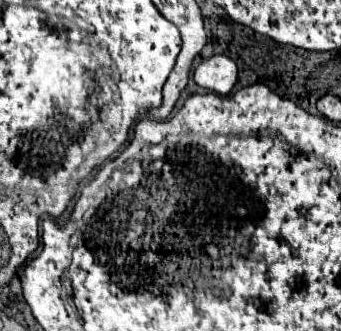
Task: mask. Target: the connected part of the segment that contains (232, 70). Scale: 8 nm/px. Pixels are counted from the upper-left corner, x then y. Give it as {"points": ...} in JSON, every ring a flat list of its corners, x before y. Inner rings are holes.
{"points":[[212,56,206,58,196,70,194,70,194,82,210,92,216,92,220,96,230,94,232,86,236,84,238,68,234,60,228,56]]}

